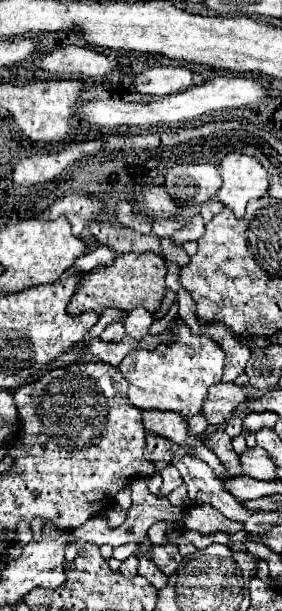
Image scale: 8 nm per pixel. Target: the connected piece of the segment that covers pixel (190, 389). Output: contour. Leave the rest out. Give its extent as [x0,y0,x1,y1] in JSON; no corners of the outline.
[118,324,224,418]

